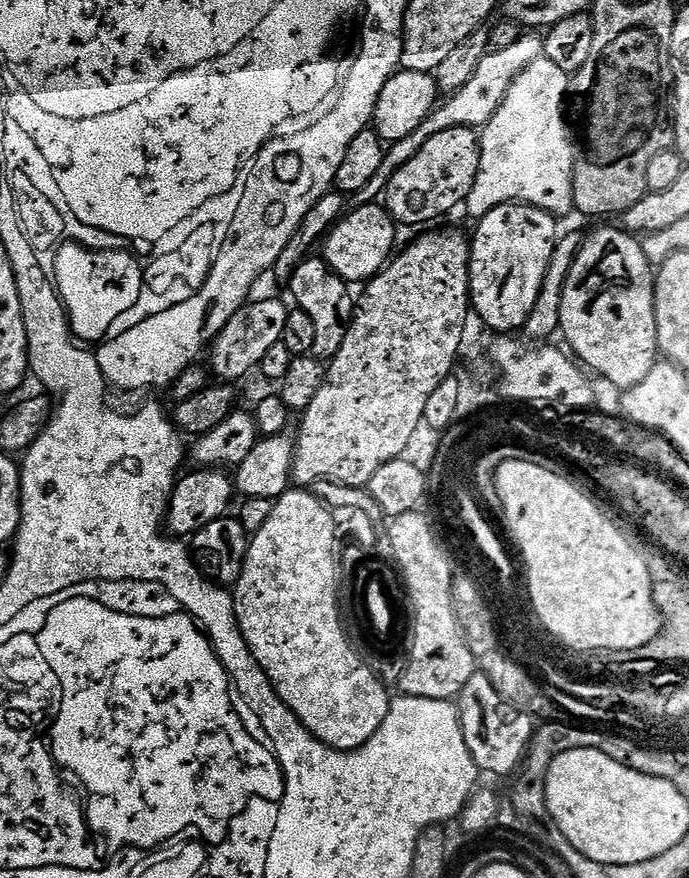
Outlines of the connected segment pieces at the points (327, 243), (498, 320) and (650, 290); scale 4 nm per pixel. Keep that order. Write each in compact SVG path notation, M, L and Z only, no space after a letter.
M373 202L364 204L361 208L352 208L341 216L323 237L322 259L349 285L355 286L359 280L367 282L389 263L393 255L392 247L396 244L396 231L398 231L397 225L379 203Z
M500 204L475 221L476 233L470 236L468 253L468 290L470 304L480 320L496 334L516 334L523 329L529 314L534 310L553 247L558 239L557 217L529 204Z
M619 227L617 228L600 228L589 240L587 237L581 243L579 252L577 252L576 257L572 260L572 265L570 266L568 277L562 290L559 331L562 333L562 336L564 332L565 338L568 339L569 346L567 345L567 347L571 349L575 359L585 369L591 370L593 368L602 379L609 380L614 387L618 388L617 390L627 390L634 387L635 384L639 384L646 377L647 372L652 368L658 356L658 345L656 343L656 285L654 283L653 265L648 262L646 254L643 253L641 241L635 235L629 234Z

